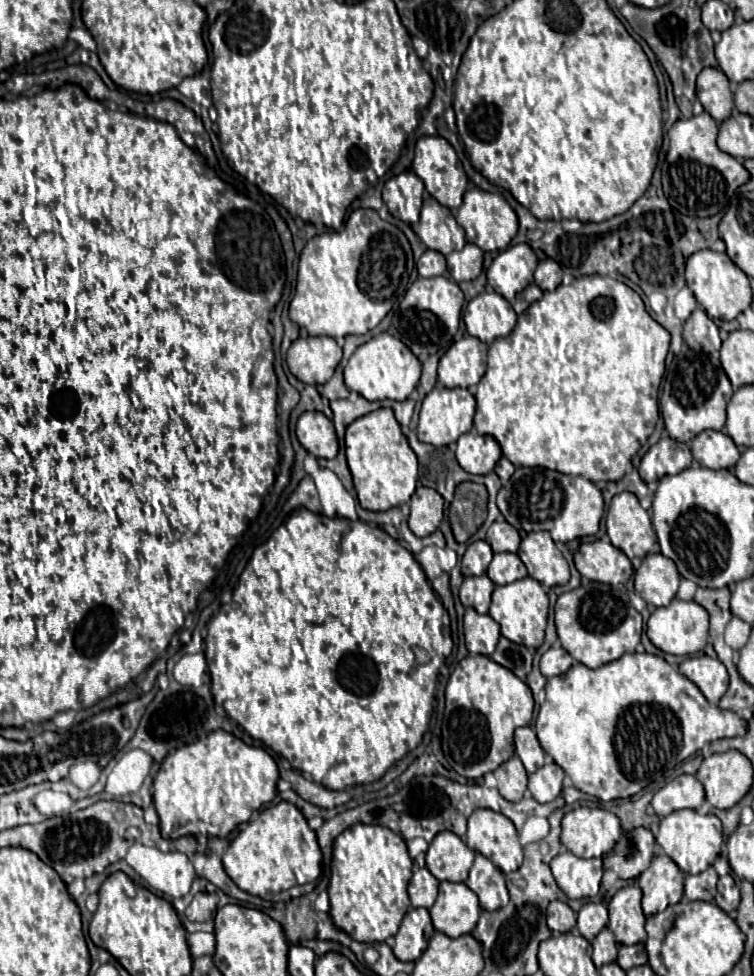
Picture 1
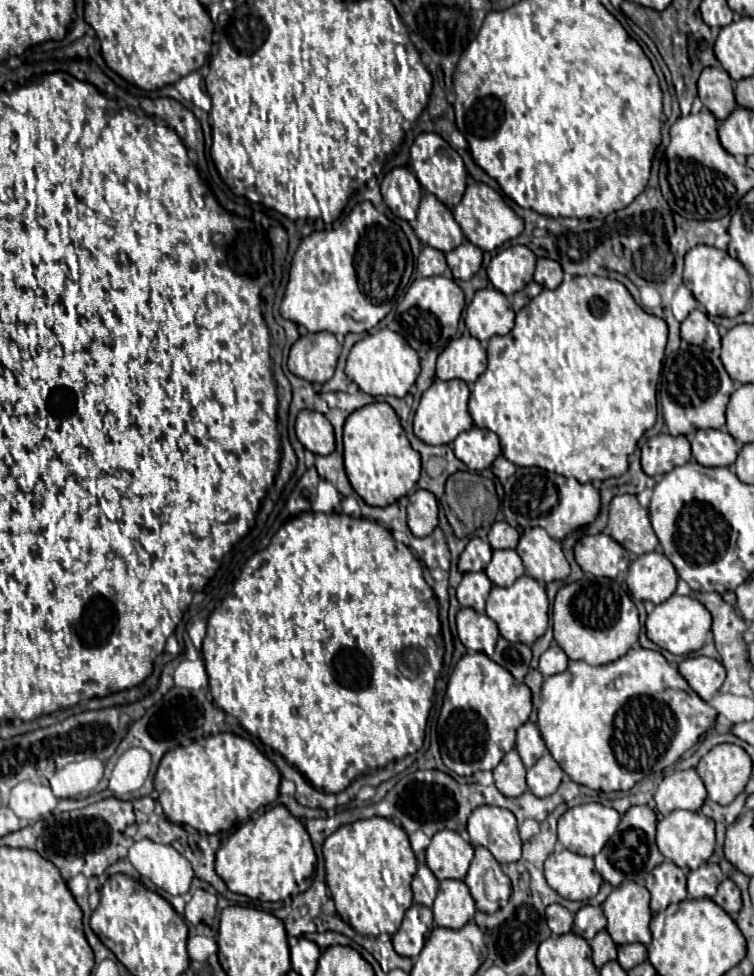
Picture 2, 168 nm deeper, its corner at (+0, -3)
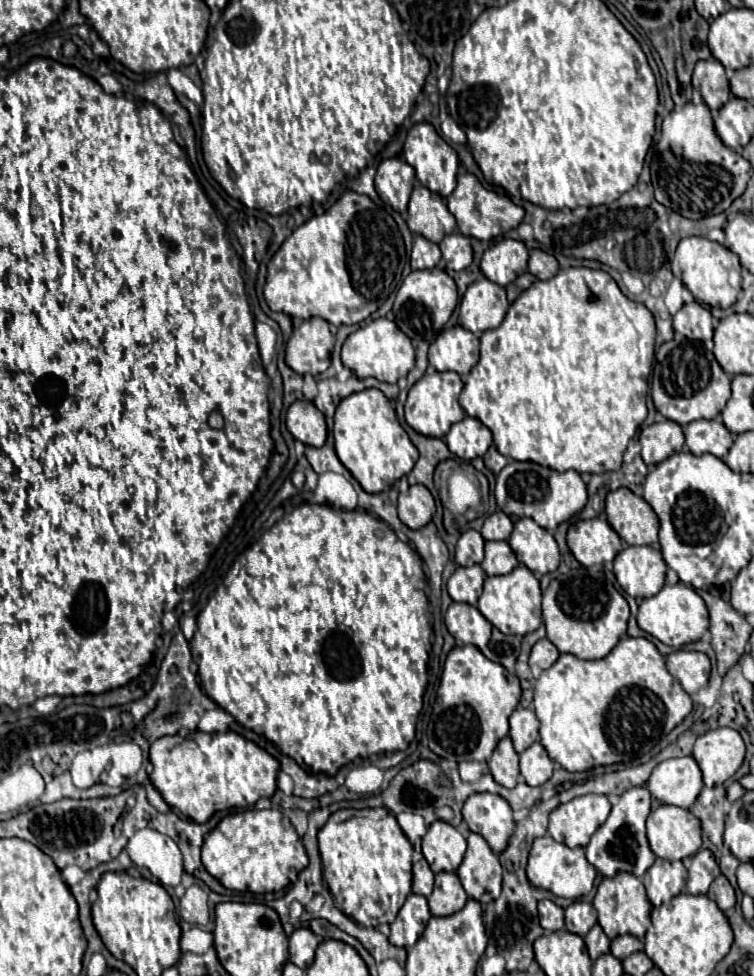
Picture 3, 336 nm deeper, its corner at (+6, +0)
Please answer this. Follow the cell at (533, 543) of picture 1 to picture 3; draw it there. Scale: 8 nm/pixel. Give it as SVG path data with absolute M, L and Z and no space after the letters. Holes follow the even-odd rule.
M521 518L509 538L519 562L523 562L535 574L555 572L559 566L559 548L555 538L535 524L531 518Z

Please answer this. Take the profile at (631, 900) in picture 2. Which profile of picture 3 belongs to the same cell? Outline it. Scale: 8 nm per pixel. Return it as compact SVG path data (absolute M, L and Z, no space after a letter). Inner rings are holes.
M617 874L615 878L603 878L593 898L593 906L599 912L599 926L607 934L607 938L631 934L639 940L645 938L647 928L651 926L651 904L645 896L645 886L633 874Z

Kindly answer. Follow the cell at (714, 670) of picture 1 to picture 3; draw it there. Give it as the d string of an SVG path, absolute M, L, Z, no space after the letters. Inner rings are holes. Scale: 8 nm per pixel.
M679 650L667 656L667 670L675 676L687 694L695 694L711 674L711 662L703 652Z

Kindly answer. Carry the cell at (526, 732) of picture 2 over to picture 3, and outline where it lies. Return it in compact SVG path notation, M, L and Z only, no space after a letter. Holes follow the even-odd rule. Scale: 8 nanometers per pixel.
M517 708L511 716L509 716L509 738L513 740L515 752L521 754L523 750L527 750L531 744L535 744L539 740L539 722L533 714L533 710L529 708Z

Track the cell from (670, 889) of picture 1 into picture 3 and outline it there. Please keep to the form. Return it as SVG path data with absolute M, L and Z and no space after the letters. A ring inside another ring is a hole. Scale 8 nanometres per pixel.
M657 858L655 864L645 872L641 880L643 880L643 886L647 888L649 902L653 906L659 906L663 902L671 902L671 898L683 892L687 870L681 860Z

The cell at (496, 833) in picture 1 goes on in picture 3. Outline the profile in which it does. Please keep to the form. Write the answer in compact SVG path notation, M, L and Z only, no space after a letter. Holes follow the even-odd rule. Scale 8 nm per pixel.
M473 794L463 806L463 820L469 830L481 834L495 854L501 854L513 834L513 810L509 802L495 794Z

